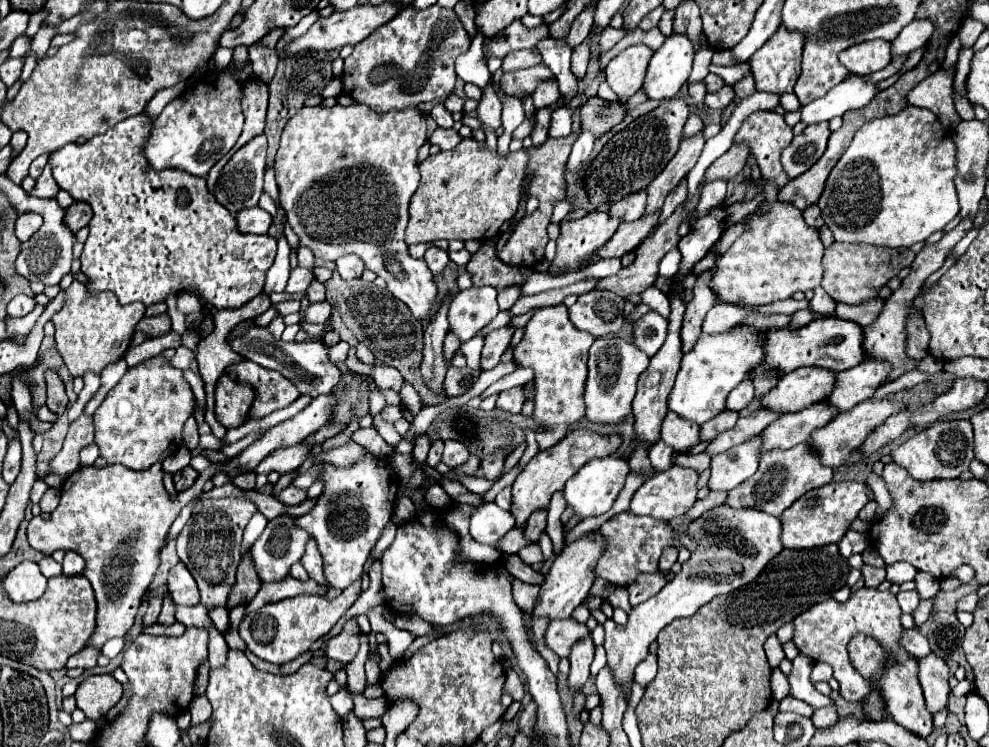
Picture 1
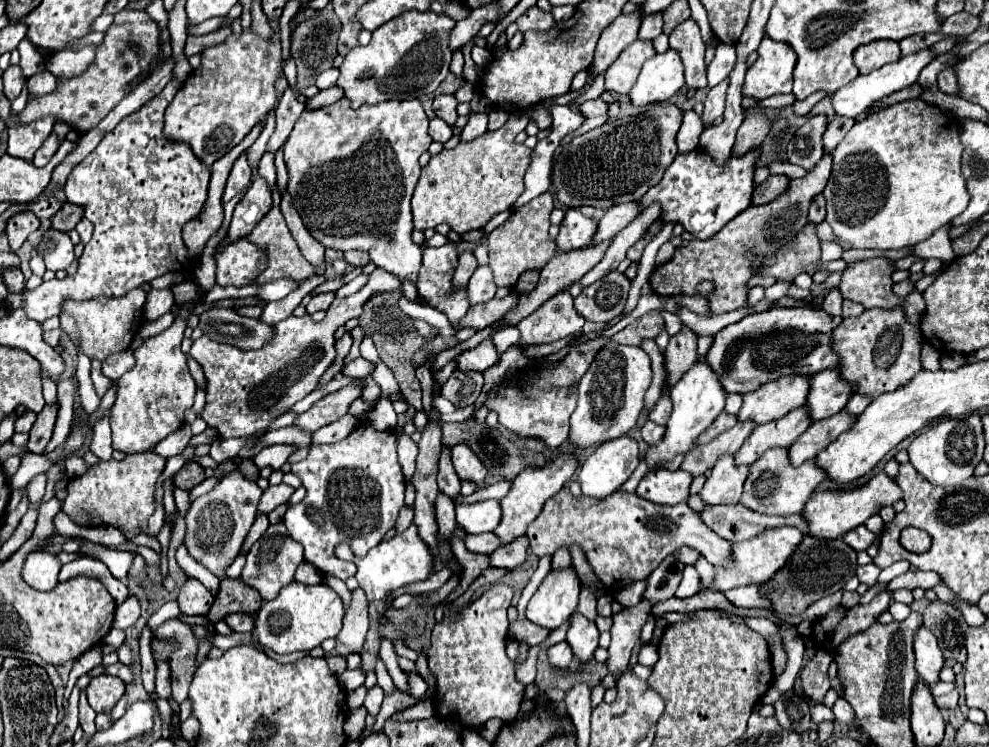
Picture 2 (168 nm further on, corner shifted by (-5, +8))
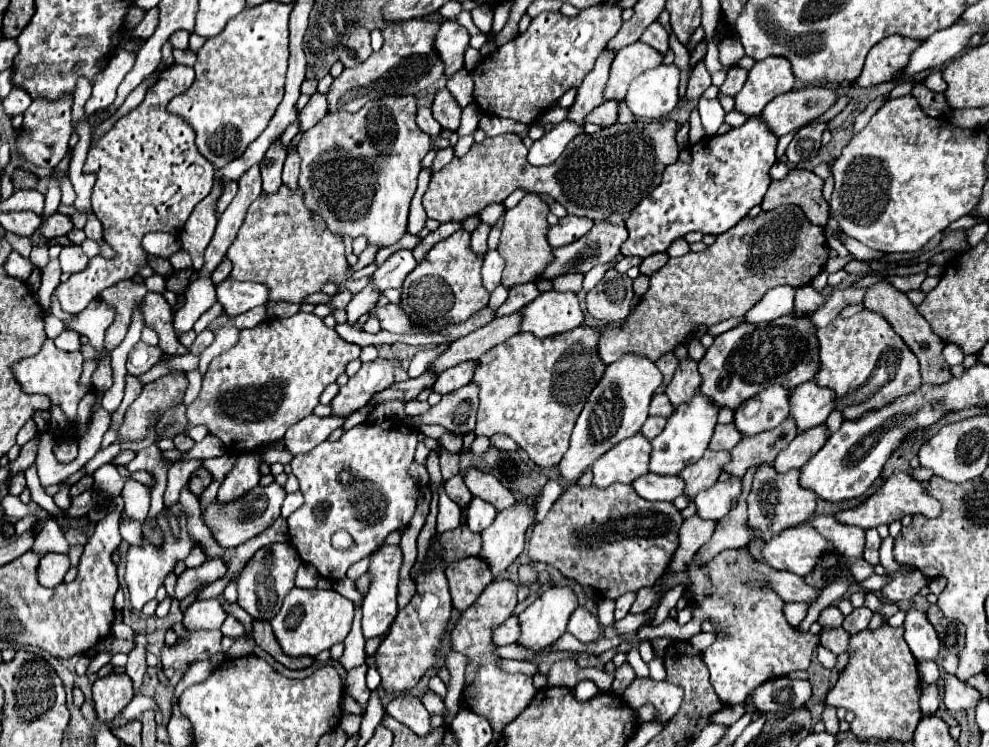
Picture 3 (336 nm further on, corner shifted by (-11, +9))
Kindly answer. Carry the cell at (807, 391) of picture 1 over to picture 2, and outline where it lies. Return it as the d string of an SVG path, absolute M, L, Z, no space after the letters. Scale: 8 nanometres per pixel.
M789 376L779 378L777 382L763 384L753 390L753 394L743 396L743 406L737 414L739 420L751 420L755 424L765 424L783 418L787 412L805 406L805 392L809 378Z

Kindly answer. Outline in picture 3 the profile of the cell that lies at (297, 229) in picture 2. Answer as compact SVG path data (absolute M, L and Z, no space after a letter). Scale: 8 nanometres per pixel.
M293 149L289 151L283 165L283 185L287 185L289 189L299 189L297 177L299 177L299 157L297 157L297 151Z

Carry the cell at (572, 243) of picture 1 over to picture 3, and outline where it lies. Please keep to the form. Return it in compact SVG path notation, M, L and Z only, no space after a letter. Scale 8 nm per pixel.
M565 215L563 219L559 219L559 223L555 227L549 229L547 241L551 247L563 247L563 245L569 245L569 243L577 241L579 237L583 237L587 231L591 231L591 227L593 227L593 221L587 217Z

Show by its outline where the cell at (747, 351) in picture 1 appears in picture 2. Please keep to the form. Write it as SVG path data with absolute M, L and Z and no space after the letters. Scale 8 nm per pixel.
M705 360L695 362L693 370L689 370L689 374L685 374L685 378L681 378L681 382L671 388L671 400L673 412L665 424L665 436L661 438L661 442L649 446L645 454L645 462L649 468L657 464L663 466L671 462L677 454L689 454L695 448L695 440L699 438L699 434L705 432L725 408L725 392L721 390L717 378L713 378L713 370L709 370Z

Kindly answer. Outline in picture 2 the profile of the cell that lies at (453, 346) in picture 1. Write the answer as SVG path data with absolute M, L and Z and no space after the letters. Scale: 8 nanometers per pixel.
M447 242L441 248L425 248L423 250L423 264L417 276L417 296L421 300L425 300L429 306L433 306L435 310L443 312L449 322L457 322L457 318L463 318L467 314L467 310L471 308L469 298L467 298L467 288L455 290L453 288L453 272L457 268L457 244L455 242Z

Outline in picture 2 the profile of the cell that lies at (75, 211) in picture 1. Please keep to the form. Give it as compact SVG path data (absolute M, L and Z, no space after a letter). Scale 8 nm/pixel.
M65 202L57 214L51 218L51 228L53 230L61 230L61 232L69 232L75 228L75 224L81 220L83 216L83 210L81 206L75 206L71 202Z

